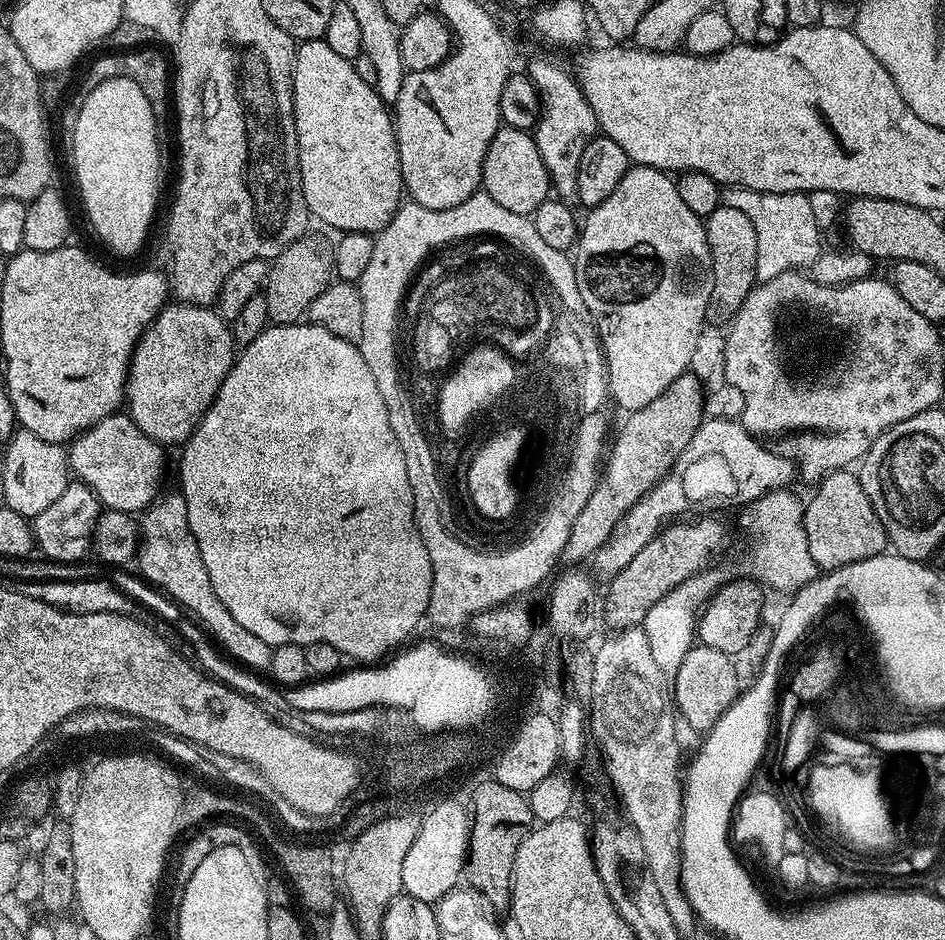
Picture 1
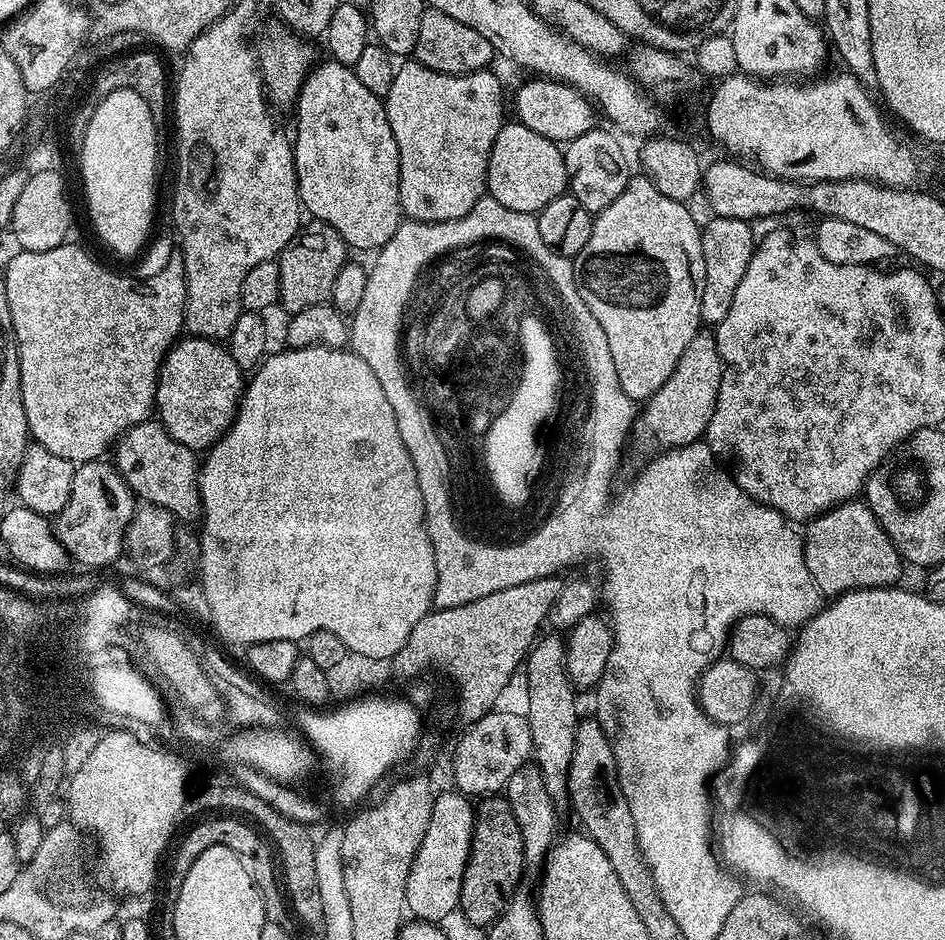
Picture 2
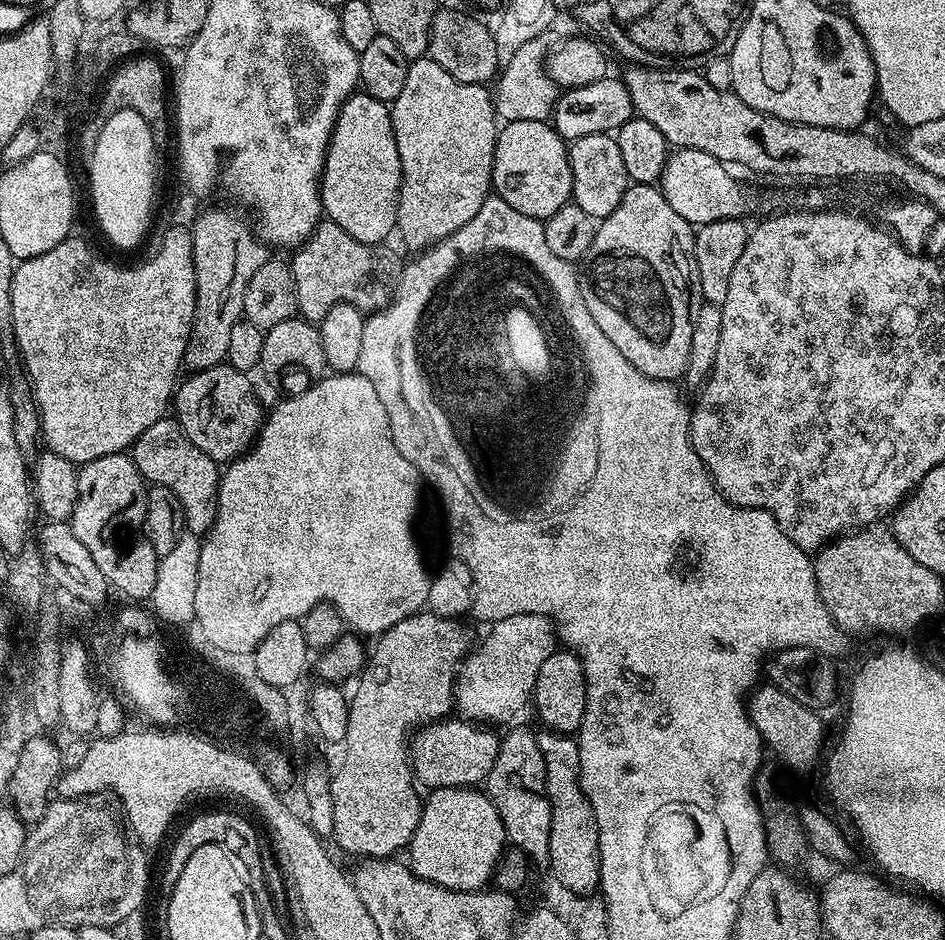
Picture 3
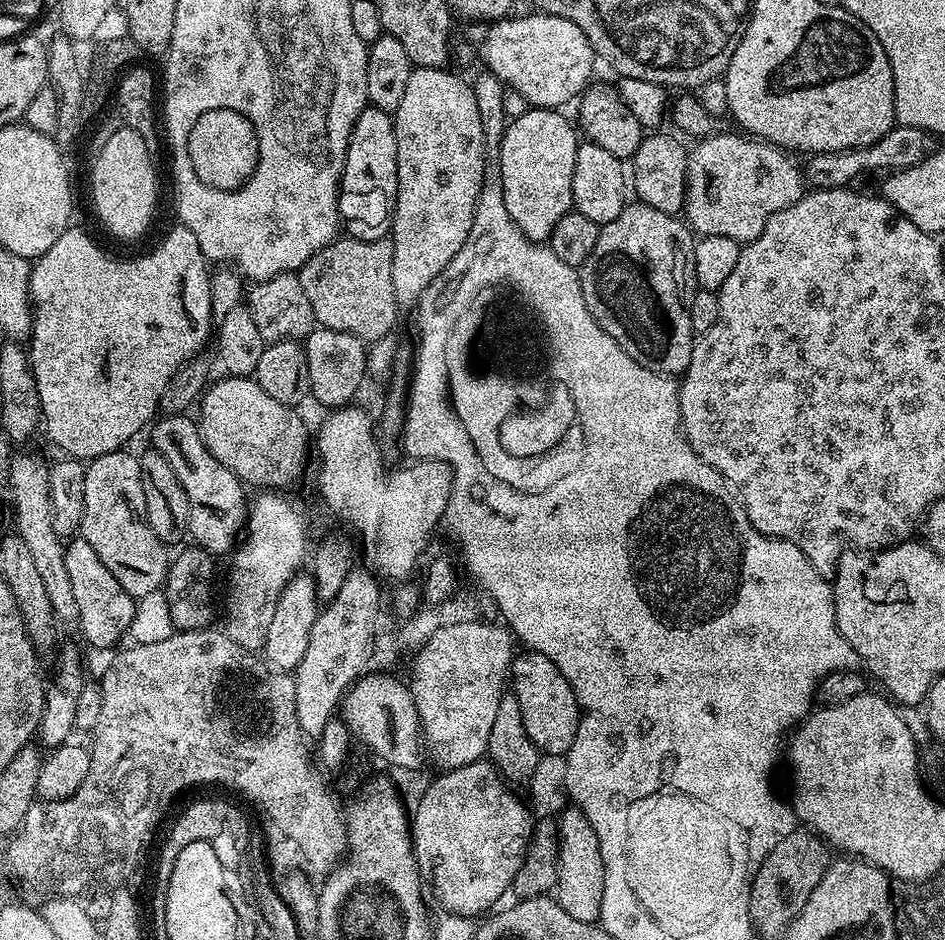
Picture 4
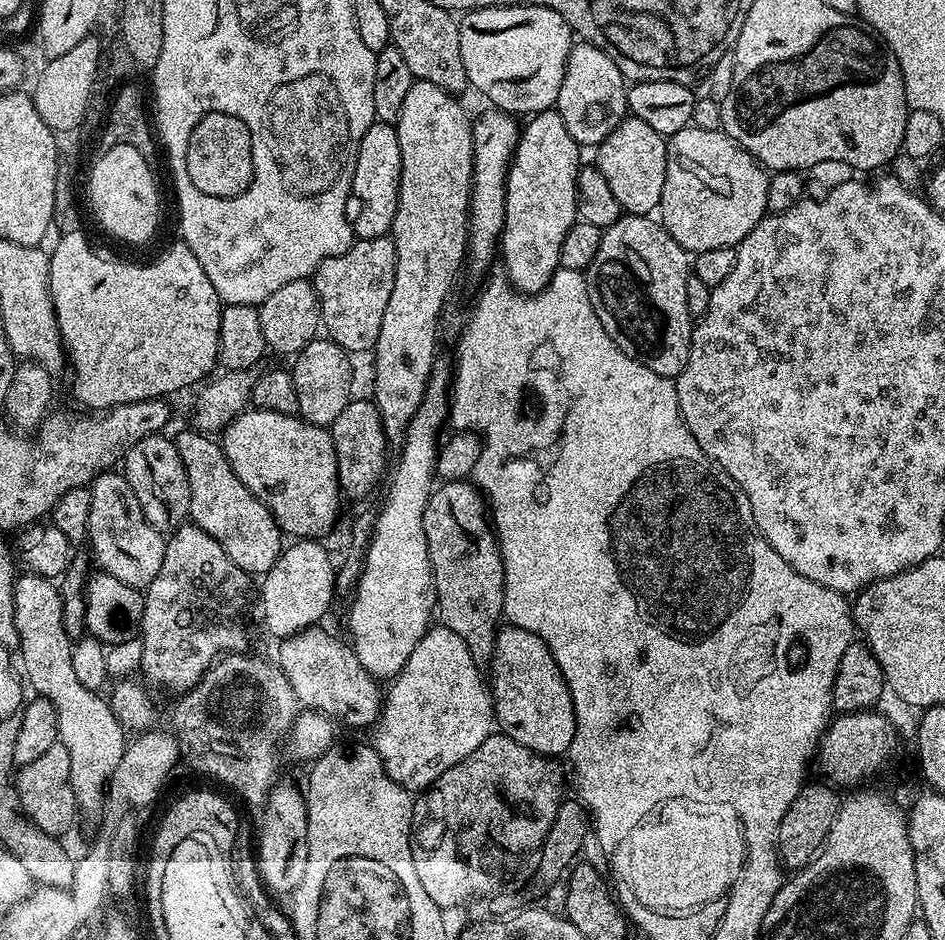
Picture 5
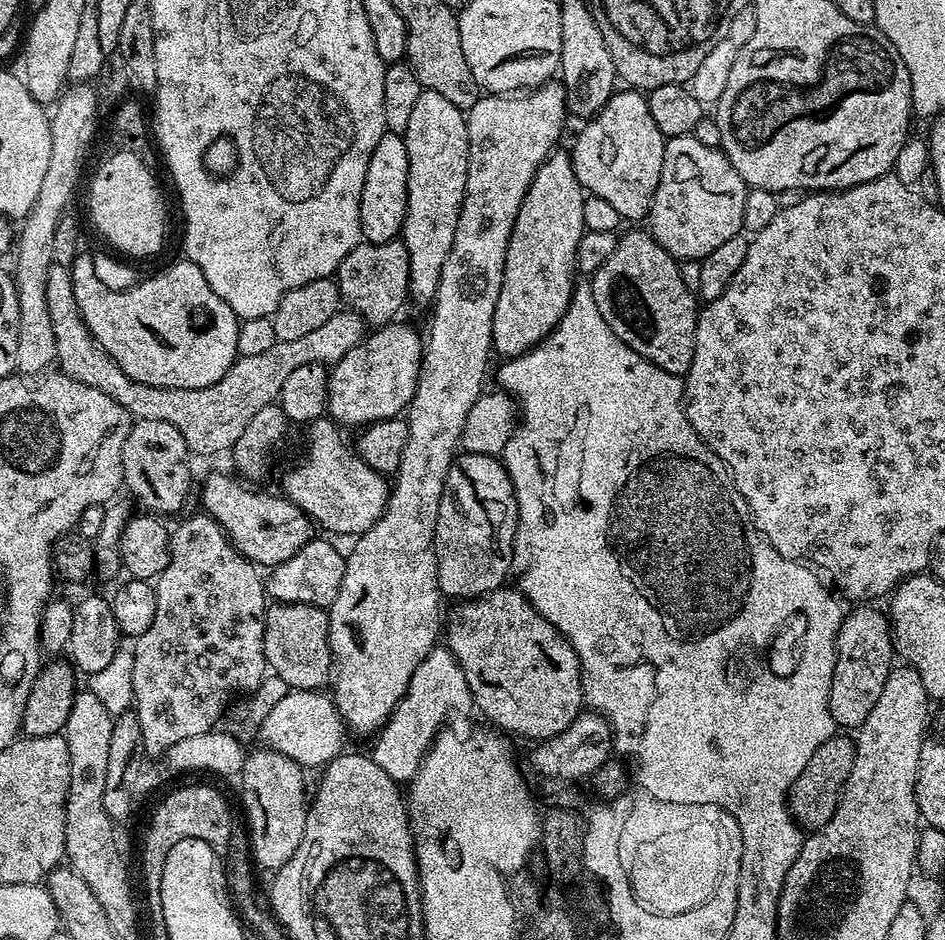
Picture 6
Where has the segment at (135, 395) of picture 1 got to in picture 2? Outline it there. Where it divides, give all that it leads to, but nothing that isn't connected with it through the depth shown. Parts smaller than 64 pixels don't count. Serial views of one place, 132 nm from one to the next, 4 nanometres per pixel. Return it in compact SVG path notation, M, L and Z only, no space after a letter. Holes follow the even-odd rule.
M181 339L173 344L160 368L155 406L160 423L172 437L182 442L182 446L197 454L203 453L224 437L236 419L242 395L240 376L242 369L234 362L227 347L214 340Z

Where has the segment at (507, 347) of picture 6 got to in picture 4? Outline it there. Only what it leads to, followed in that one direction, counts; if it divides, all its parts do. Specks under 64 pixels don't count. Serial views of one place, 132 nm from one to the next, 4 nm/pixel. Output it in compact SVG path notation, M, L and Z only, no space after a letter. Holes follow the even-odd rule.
M529 107L521 116L513 115L508 121L508 129L500 143L500 177L502 178L502 194L506 198L506 210L510 210L510 218L514 218L516 228L526 238L537 242L547 241L548 236L558 226L558 218L562 214L573 211L572 183L574 182L574 158L578 143L578 132L563 115L563 111L555 108Z

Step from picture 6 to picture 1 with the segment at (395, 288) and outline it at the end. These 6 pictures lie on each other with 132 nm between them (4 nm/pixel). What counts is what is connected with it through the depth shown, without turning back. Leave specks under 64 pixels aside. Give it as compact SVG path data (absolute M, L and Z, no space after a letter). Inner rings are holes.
M295 240L277 254L268 270L268 282L262 289L268 319L272 324L295 324L305 319L308 307L334 280L332 253L316 240Z

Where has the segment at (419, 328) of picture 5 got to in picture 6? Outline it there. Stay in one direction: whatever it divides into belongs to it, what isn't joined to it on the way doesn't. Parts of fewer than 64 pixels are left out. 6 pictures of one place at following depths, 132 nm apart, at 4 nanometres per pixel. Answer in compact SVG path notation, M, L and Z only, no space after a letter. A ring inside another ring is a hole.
M424 90L410 113L403 137L410 162L402 229L410 258L408 295L413 301L428 306L436 298L440 271L454 246L454 230L458 230L458 214L468 177L468 121L462 109L446 102L442 94Z

